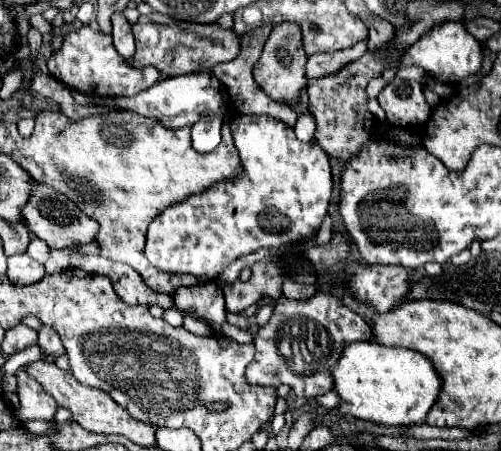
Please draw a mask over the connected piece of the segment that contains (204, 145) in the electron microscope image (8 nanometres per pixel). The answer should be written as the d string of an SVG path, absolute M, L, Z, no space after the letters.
M211 116L211 118L201 118L199 122L193 124L191 128L191 142L193 148L199 150L199 154L207 154L211 150L215 150L221 142L221 126L223 126L223 118L219 116Z

